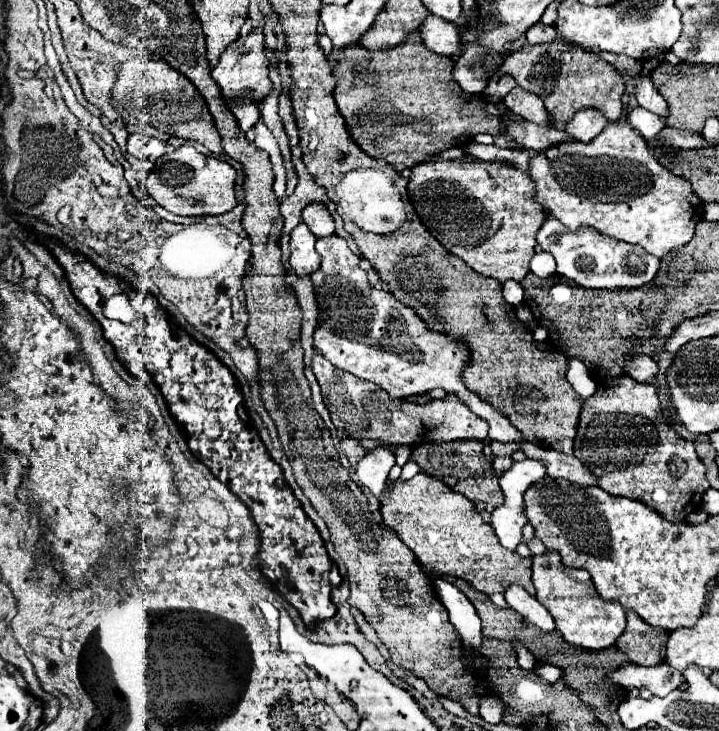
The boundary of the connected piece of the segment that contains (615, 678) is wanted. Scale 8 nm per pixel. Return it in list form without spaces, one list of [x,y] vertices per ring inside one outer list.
[[[661,662],[655,666],[641,666],[641,664],[621,664],[617,670],[613,670],[607,680],[621,688],[645,688],[655,696],[665,698],[669,692],[673,692],[685,678],[679,674],[671,664]]]

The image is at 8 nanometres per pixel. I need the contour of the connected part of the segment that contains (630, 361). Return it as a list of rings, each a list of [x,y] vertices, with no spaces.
[[[627,356],[625,360],[625,372],[637,382],[651,382],[657,374],[657,364],[649,356]]]

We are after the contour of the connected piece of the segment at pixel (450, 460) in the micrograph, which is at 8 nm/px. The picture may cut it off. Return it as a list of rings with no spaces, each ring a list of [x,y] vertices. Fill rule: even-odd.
[[[455,440],[455,442],[425,442],[411,448],[411,458],[421,466],[429,476],[437,476],[451,490],[463,494],[471,502],[491,502],[499,506],[503,502],[497,474],[491,466],[491,460],[483,454],[483,442],[479,440]]]

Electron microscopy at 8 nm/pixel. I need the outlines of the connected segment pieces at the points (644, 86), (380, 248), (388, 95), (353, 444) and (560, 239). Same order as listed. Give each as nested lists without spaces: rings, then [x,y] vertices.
[[[637,74],[637,76],[633,76],[631,80],[633,80],[633,94],[635,94],[639,106],[643,106],[643,108],[659,114],[661,118],[665,118],[667,112],[669,112],[669,110],[667,110],[667,102],[665,102],[663,96],[657,92],[657,88],[655,88],[653,82],[651,82],[651,78],[645,76],[645,74]]]
[[[415,210],[403,212],[403,224],[399,224],[395,232],[387,232],[387,236],[379,236],[379,232],[359,232],[359,228],[351,224],[351,220],[343,220],[343,224],[345,224],[345,230],[357,242],[361,256],[371,262],[371,266],[379,272],[381,280],[391,286],[391,292],[405,306],[413,308],[427,322],[431,330],[439,330],[451,336],[451,340],[467,342],[471,350],[471,360],[463,372],[463,384],[471,392],[475,392],[479,398],[483,398],[483,402],[503,412],[511,420],[511,424],[519,432],[523,432],[525,442],[533,442],[549,450],[571,454],[575,432],[577,432],[581,400],[565,378],[567,358],[553,344],[539,344],[533,340],[531,332],[515,318],[515,308],[511,308],[505,302],[501,282],[475,272],[459,256],[447,252],[427,232],[427,228],[423,226]]]
[[[413,32],[403,44],[379,52],[367,52],[361,44],[353,44],[347,48],[343,60],[335,64],[333,74],[337,78],[335,102],[347,122],[351,138],[357,140],[359,148],[363,148],[363,152],[367,152],[371,158],[383,158],[397,172],[413,168],[425,158],[437,156],[449,148],[463,148],[479,132],[487,132],[493,138],[501,134],[503,120],[485,110],[481,94],[469,96],[459,88],[459,84],[453,80],[453,62],[447,56],[429,50],[419,32]]]
[[[343,438],[343,440],[341,440],[341,450],[345,452],[345,456],[349,458],[349,462],[351,462],[353,468],[355,468],[357,462],[367,454],[367,450],[365,450],[365,448],[361,446],[361,442],[355,440],[355,438]]]
[[[551,214],[545,216],[545,222],[541,224],[537,232],[537,244],[555,258],[557,274],[577,282],[583,288],[597,288],[597,290],[599,288],[605,288],[605,290],[639,288],[651,282],[659,270],[659,258],[649,254],[641,246],[619,242],[611,236],[597,232],[591,226],[585,226],[585,228],[581,226],[575,232],[571,232]]]

